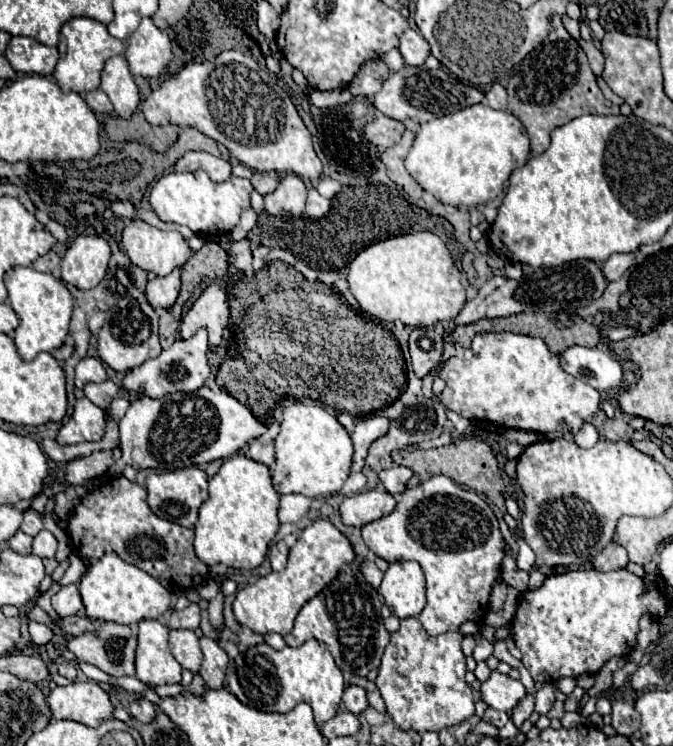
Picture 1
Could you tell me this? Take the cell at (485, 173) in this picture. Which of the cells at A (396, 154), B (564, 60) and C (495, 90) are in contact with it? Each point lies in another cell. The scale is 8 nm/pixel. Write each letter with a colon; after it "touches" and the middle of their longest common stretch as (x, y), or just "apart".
A: touches (407, 169)
B: touches (524, 129)
C: touches (494, 108)

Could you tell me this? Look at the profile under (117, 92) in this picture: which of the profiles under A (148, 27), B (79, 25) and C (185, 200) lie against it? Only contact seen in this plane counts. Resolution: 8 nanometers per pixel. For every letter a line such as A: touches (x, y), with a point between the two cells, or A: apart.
A: touches (127, 65)
B: touches (103, 67)
C: apart

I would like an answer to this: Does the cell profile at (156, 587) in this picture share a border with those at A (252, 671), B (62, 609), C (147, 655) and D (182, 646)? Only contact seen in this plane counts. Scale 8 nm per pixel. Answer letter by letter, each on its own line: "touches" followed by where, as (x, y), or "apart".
A: apart
B: touches (81, 599)
C: touches (147, 618)
D: apart

